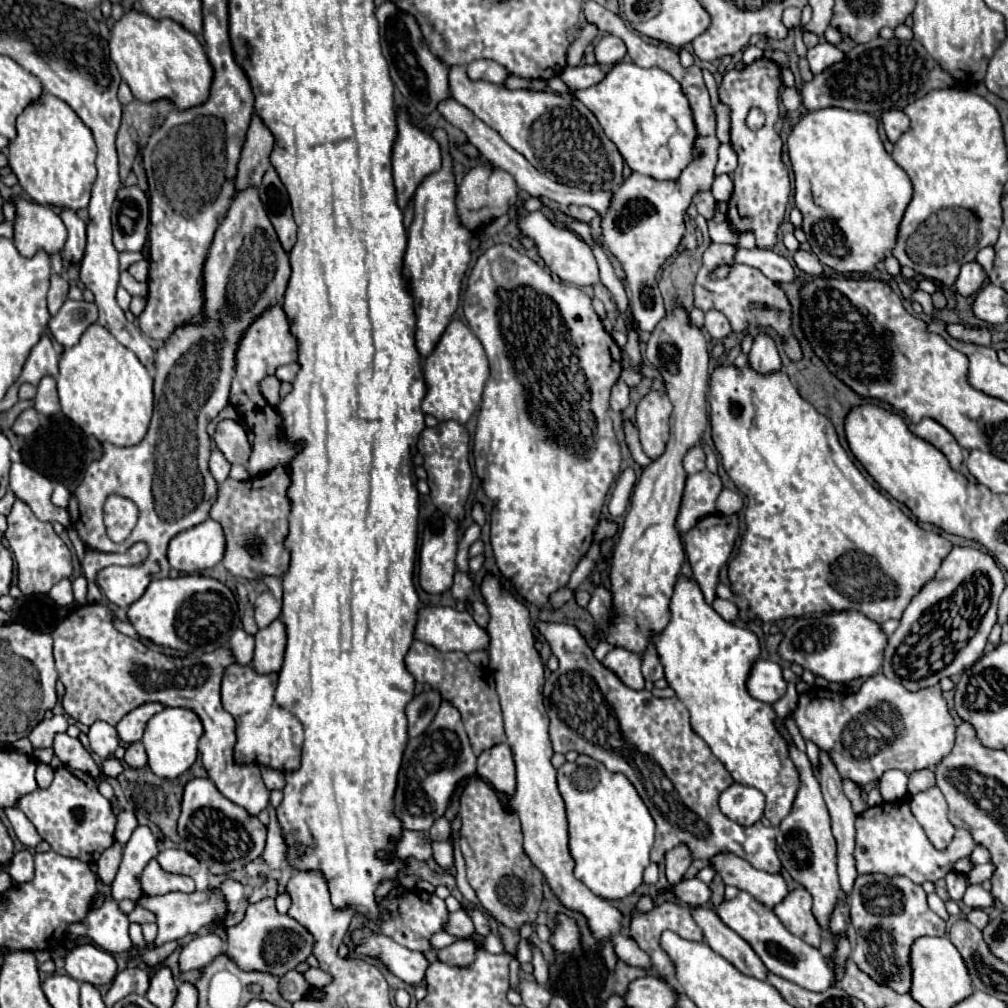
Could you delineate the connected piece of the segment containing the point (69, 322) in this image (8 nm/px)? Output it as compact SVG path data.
M65 300L61 310L49 320L49 330L61 346L75 346L87 326L97 322L97 306L85 300Z

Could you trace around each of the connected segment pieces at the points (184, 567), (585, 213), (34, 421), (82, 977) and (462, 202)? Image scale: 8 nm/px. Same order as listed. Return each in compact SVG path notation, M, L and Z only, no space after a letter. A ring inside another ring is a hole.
M211 518L173 536L167 548L171 568L185 574L213 568L223 554L225 536L221 536L221 524Z
M569 206L569 214L581 222L591 222L597 216L597 213L589 206Z
M29 408L29 410L25 410L25 412L15 420L13 432L15 432L15 434L19 434L19 436L31 436L37 428L39 428L37 412L35 412L33 408Z
M83 944L75 948L73 952L69 952L65 960L65 970L77 982L89 982L93 986L103 986L115 978L117 962L109 952L93 944Z
M481 164L481 166L475 166L469 170L469 174L463 178L463 184L459 186L459 192L457 192L457 210L459 210L459 218L461 222L471 230L479 230L483 224L489 224L493 220L497 220L499 216L507 214L507 210L515 204L517 200L517 192L519 192L519 186L515 182L515 178L493 166L493 164Z

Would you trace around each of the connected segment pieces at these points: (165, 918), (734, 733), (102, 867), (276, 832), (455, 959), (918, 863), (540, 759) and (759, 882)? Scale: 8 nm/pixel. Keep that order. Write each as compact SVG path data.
M213 888L213 890L195 890L191 894L185 892L171 892L165 896L141 896L141 906L155 912L157 914L157 926L159 926L159 934L155 938L155 946L161 946L165 942L177 940L181 936L187 936L191 932L197 932L199 928L211 924L213 920L221 918L227 912L227 900L223 896L221 890Z
M679 576L671 598L671 620L661 632L653 634L653 644L665 668L665 680L669 682L675 696L685 704L685 708L691 714L693 730L707 742L711 752L725 764L725 768L729 770L735 782L753 786L759 792L763 792L765 818L777 828L781 820L791 812L801 782L799 782L799 772L793 760L789 758L789 742L775 726L777 714L773 706L755 700L747 692L747 678L761 654L759 638L751 630L723 620L713 610L713 606L705 602L699 584L693 578Z
M115 840L103 854L101 858L97 860L97 866L99 866L99 878L105 882L105 884L111 884L117 870L119 870L119 864L121 864L121 856L123 856L123 846Z
M269 804L269 834L267 834L267 846L265 852L261 855L269 868L277 870L285 858L287 858L287 846L281 834L281 826L279 820L275 816L275 808Z
M463 938L463 940L453 942L447 948L441 948L437 952L437 958L439 962L445 962L449 966L467 968L475 960L475 954L477 954L477 944L471 938Z
M885 802L879 806L867 808L855 820L857 838L855 838L855 868L859 874L881 872L885 876L903 874L911 878L915 884L923 884L925 880L937 882L951 872L951 864L959 858L969 856L975 850L975 840L967 828L957 828L953 842L947 850L937 850L929 844L923 828L915 820L913 812L905 802Z
M495 576L483 578L481 594L485 596L491 620L487 626L489 632L489 666L497 684L497 694L503 708L507 744L513 748L515 766L517 766L517 788L509 798L513 812L521 820L525 834L525 854L537 864L545 874L551 890L557 898L571 910L581 912L589 920L589 928L595 938L601 942L611 940L619 960L625 960L631 966L647 968L651 964L649 956L631 940L621 928L621 912L613 908L607 900L595 896L585 884L573 876L573 858L567 846L567 818L565 804L557 790L555 768L551 764L553 748L549 740L549 716L543 706L543 662L535 650L535 636L525 604L517 602L507 594Z
M719 852L711 858L711 868L723 878L727 886L749 892L761 904L773 908L787 896L787 882L781 874L769 874L753 868L747 860L731 854Z

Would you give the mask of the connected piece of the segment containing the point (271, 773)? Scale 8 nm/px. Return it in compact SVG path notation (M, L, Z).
M261 768L261 774L263 774L265 786L267 786L269 790L283 790L283 788L285 788L283 772L277 772L277 770L271 770L271 768Z

